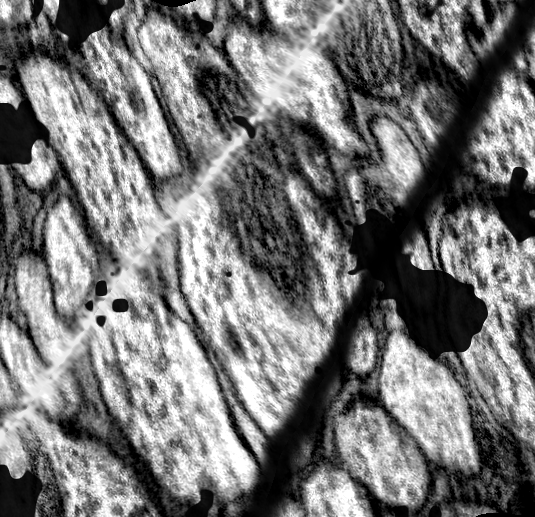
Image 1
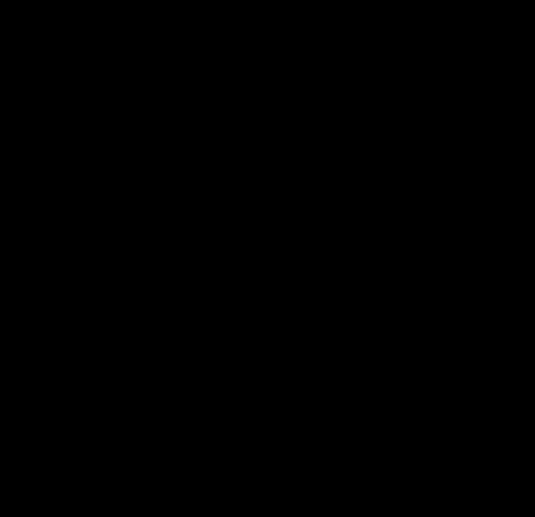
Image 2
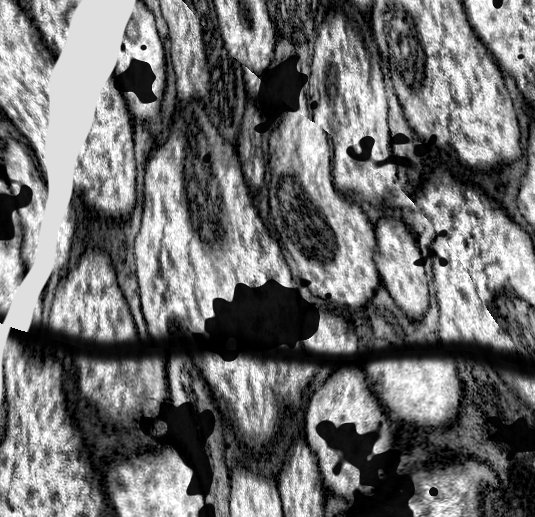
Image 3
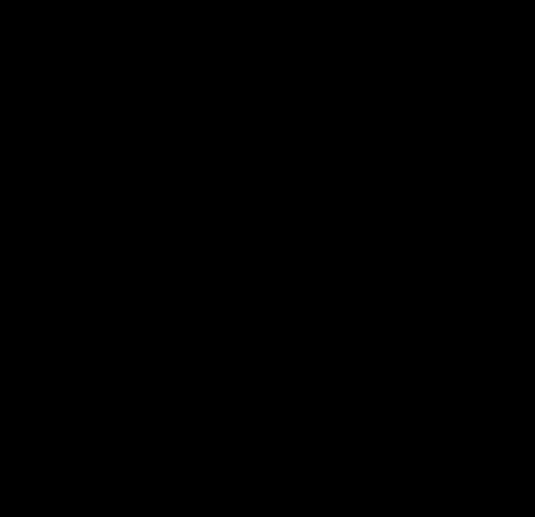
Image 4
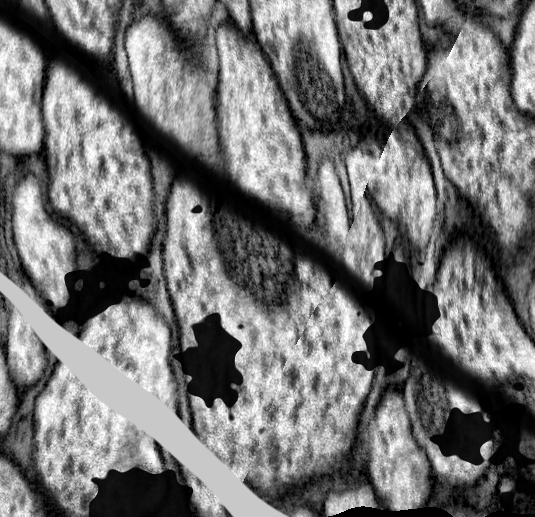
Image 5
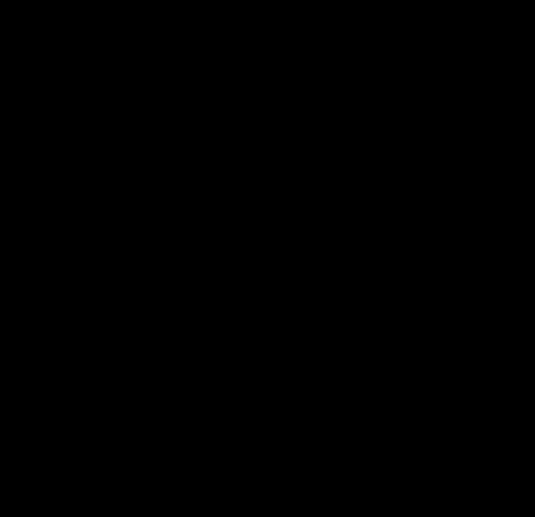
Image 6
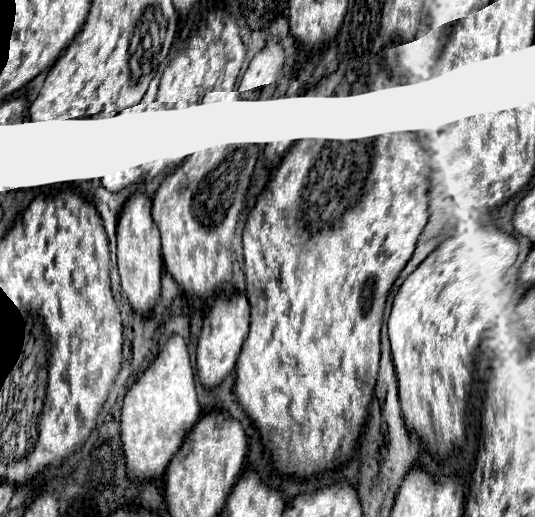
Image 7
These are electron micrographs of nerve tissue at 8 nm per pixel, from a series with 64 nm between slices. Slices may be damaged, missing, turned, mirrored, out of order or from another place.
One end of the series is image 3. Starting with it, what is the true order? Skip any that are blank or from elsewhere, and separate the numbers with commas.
3, 7, 1, 5

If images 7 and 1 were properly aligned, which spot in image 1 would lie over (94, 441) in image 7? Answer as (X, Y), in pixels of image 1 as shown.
(504, 433)

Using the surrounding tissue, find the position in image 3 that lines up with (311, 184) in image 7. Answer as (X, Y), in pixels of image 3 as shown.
(220, 209)

